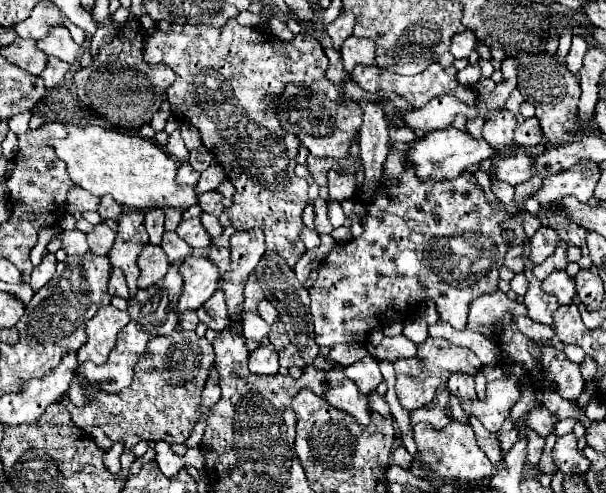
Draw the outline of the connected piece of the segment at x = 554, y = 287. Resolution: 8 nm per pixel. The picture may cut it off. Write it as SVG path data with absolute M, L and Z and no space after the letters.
M564 270L560 272L552 272L544 282L542 282L542 290L556 296L558 304L572 304L572 298L576 294L574 282L568 278L568 274Z

